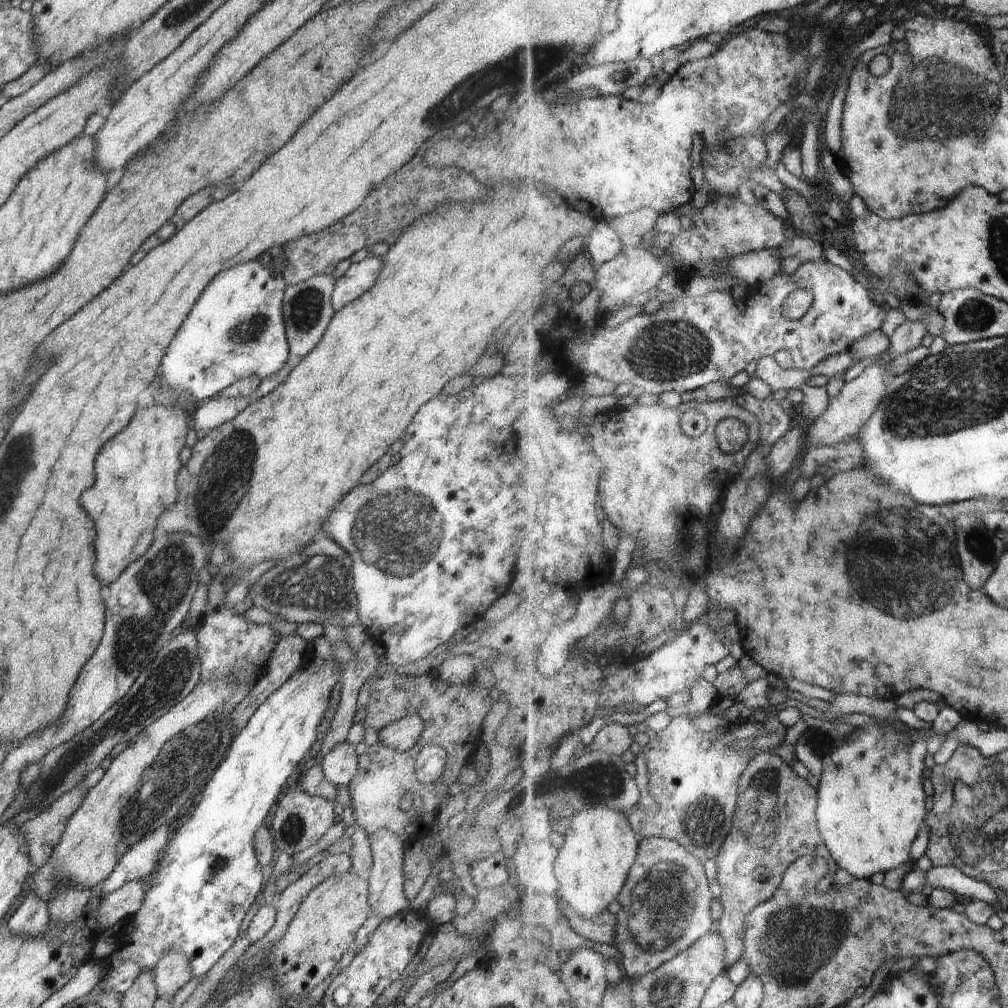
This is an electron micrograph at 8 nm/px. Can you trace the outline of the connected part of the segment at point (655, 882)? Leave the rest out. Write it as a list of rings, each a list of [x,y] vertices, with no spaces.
[[[646,837],[641,839],[641,853],[634,865],[634,870],[630,873],[628,884],[626,884],[626,890],[622,890],[619,902],[622,905],[622,912],[619,915],[619,930],[617,932],[617,942],[615,946],[624,954],[622,963],[623,971],[626,975],[632,977],[634,980],[644,978],[647,974],[653,973],[654,970],[658,970],[666,962],[670,962],[670,959],[676,958],[679,954],[682,954],[685,950],[688,950],[692,945],[696,945],[698,941],[709,934],[716,928],[712,919],[712,902],[714,902],[714,894],[710,889],[710,883],[712,880],[708,879],[706,875],[706,868],[701,858],[698,858],[696,854],[692,854],[685,846],[682,846],[681,842],[672,840],[669,838],[661,837]]]

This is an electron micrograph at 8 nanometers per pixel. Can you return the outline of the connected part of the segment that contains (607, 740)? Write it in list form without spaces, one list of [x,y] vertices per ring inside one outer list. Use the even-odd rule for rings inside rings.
[[[607,721],[607,725],[598,733],[595,740],[587,749],[592,751],[610,752],[622,756],[624,752],[632,749],[635,744],[630,735],[629,726]]]

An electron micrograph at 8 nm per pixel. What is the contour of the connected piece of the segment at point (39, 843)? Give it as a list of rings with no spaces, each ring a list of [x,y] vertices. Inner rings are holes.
[[[82,783],[68,790],[33,820],[19,826],[26,838],[28,856],[37,867],[44,866],[58,846],[68,820],[82,806],[88,789]]]

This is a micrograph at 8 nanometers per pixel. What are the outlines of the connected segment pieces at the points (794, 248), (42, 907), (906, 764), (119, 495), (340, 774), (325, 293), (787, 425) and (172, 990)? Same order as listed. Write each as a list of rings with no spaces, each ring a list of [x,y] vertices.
[[[796,235],[793,240],[782,247],[784,271],[794,276],[806,262],[828,262],[825,251],[822,245],[814,242],[811,237],[804,238],[804,236]]]
[[[30,893],[7,923],[13,934],[27,933],[38,936],[46,930],[49,918],[47,903]]]
[[[947,705],[941,710],[934,728],[924,730],[924,734],[920,730],[899,732],[893,724],[879,722],[856,728],[849,737],[835,742],[834,751],[822,758],[823,773],[818,788],[820,801],[817,816],[822,836],[841,868],[858,879],[870,879],[880,872],[886,874],[890,870],[896,870],[912,860],[913,846],[929,817],[924,770],[926,756],[930,753],[930,738],[948,736],[964,720],[956,708]]]
[[[152,404],[150,406],[138,407],[134,416],[130,418],[128,426],[110,438],[102,446],[102,450],[96,456],[96,482],[90,490],[86,490],[80,496],[80,504],[86,510],[86,514],[92,518],[96,528],[96,540],[94,540],[94,576],[109,586],[120,575],[131,562],[138,560],[150,548],[154,538],[155,527],[158,517],[166,508],[170,508],[178,496],[176,486],[178,472],[181,469],[180,451],[185,447],[186,435],[189,429],[189,420],[192,408],[180,404]]]
[[[342,742],[334,746],[328,754],[325,754],[321,760],[324,776],[336,788],[348,786],[352,778],[358,774],[358,757],[355,752],[355,746]]]
[[[330,274],[316,275],[304,282],[286,285],[282,303],[282,318],[284,318],[290,355],[304,357],[320,342],[320,338],[326,332],[335,313],[331,303],[334,285],[335,278]]]
[[[745,391],[740,393],[735,400],[762,422],[761,446],[768,446],[771,449],[792,429],[792,420],[786,409],[780,405],[780,401],[774,398],[762,400]]]
[[[168,950],[160,956],[153,972],[157,996],[160,998],[173,998],[174,994],[193,977],[186,956],[174,950]]]

